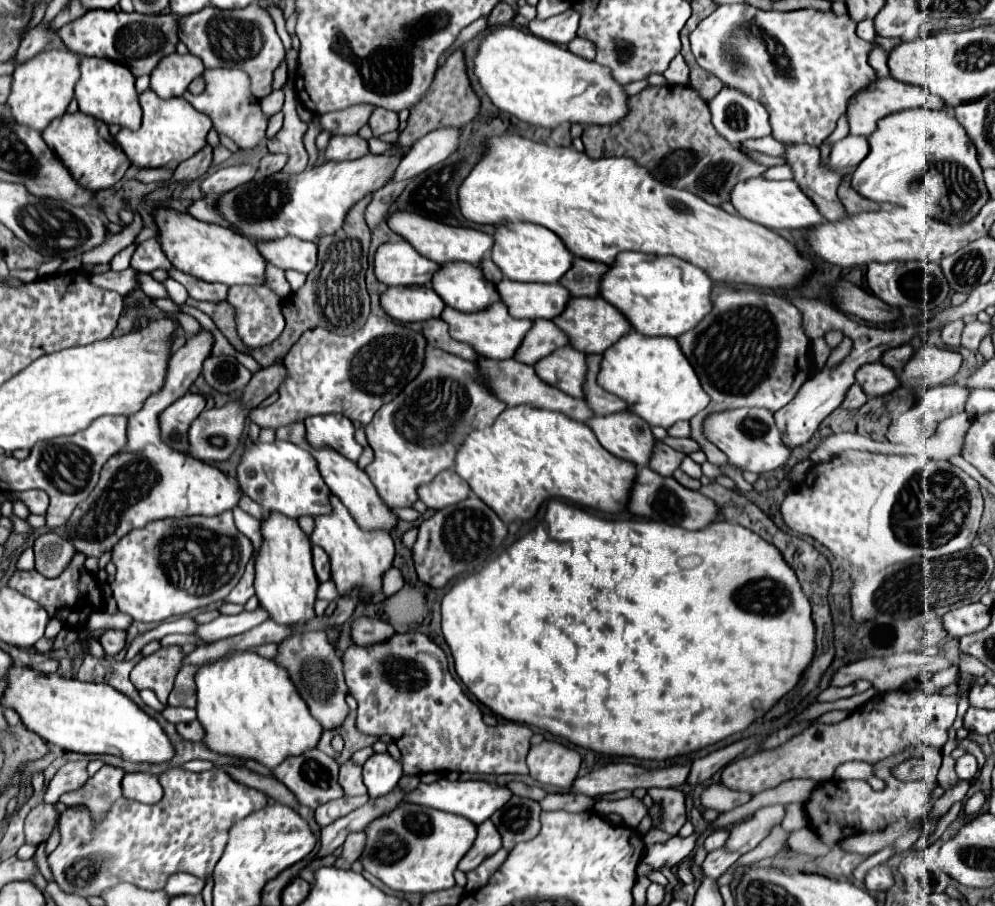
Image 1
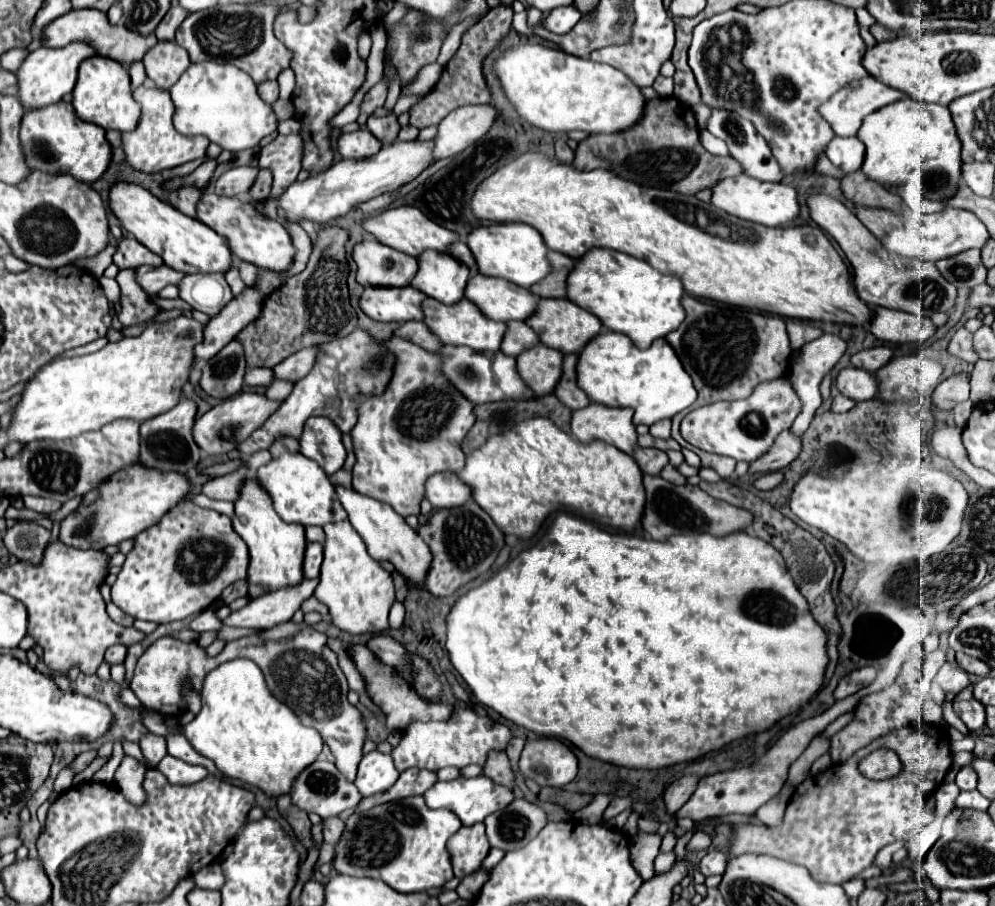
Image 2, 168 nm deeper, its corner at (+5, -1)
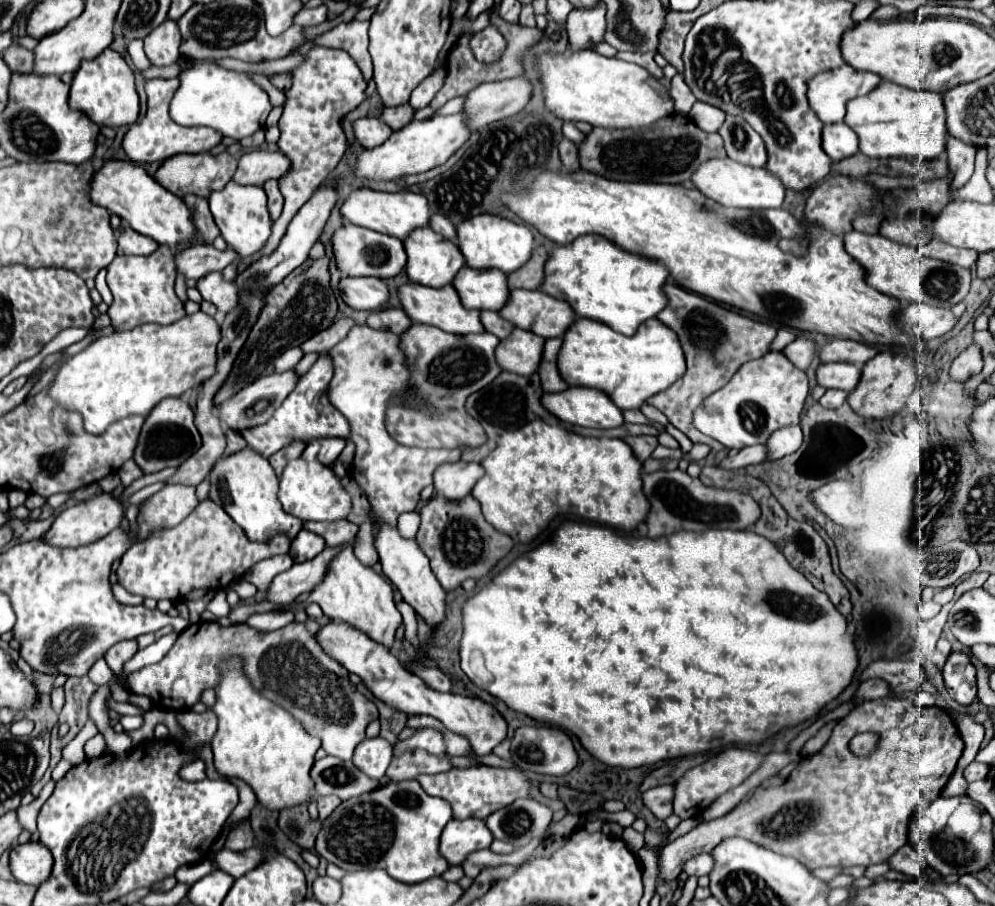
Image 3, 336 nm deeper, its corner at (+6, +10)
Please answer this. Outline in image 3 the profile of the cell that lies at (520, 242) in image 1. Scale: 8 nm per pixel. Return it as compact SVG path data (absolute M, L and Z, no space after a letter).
M491 214L473 216L465 222L461 222L457 226L457 246L459 246L461 254L465 256L467 266L471 266L471 268L497 268L497 270L503 270L505 274L511 274L517 268L521 268L529 260L529 256L535 248L533 234L527 226L515 224L515 222L509 222L499 216L491 216Z

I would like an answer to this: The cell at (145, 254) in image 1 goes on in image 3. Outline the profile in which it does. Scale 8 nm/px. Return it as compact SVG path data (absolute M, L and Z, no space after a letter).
M125 228L119 236L119 248L117 254L119 256L149 256L157 250L157 242L151 240L149 236L143 236L131 228Z

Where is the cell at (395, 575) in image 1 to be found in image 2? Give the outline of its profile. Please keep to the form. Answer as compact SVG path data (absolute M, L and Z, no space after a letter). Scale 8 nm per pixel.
M394 601L394 605L390 607L390 627L400 629L402 621L404 621L404 605L400 601Z

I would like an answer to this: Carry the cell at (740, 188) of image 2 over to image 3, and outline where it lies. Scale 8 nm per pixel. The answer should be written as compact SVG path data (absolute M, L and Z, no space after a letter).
M713 158L707 160L705 164L699 164L697 172L693 172L691 176L691 182L703 196L717 200L717 204L725 204L727 208L751 208L751 210L781 208L785 198L783 184L765 168L749 168L729 158L721 158L721 160Z

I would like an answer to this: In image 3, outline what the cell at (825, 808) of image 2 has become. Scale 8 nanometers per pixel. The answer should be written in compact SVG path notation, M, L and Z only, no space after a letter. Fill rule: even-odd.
M877 698L863 702L835 726L829 742L817 754L807 756L797 764L797 768L781 786L757 788L749 800L739 802L729 814L711 822L701 822L685 836L679 836L671 844L667 844L661 854L661 876L665 880L677 878L681 874L681 866L689 858L701 852L713 852L713 848L729 836L739 836L761 844L763 848L769 848L777 854L793 856L809 870L821 866L845 868L887 862L893 856L893 852L907 844L909 824L905 824L905 818L913 818L917 808L923 808L923 804L927 806L941 794L947 780L955 772L963 748L965 744L959 736L959 730L951 714L943 708L917 708L909 698ZM873 730L879 736L877 748L869 756L855 756L849 750L851 738L855 734Z

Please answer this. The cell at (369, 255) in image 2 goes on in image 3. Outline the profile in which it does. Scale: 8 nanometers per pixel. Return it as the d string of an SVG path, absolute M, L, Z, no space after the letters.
M343 224L331 236L331 248L335 256L335 264L343 276L375 276L375 278L391 278L397 276L407 262L403 242L399 238L379 234L375 230L365 230L355 224Z

